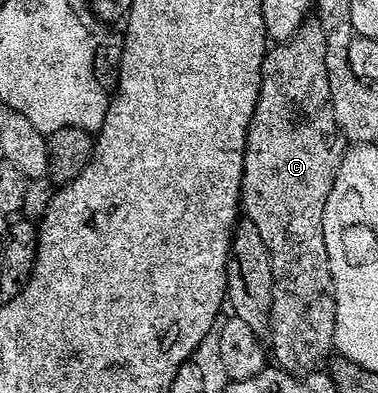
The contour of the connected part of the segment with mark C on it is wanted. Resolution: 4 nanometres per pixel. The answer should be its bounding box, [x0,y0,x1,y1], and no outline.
[240,21,346,373]

